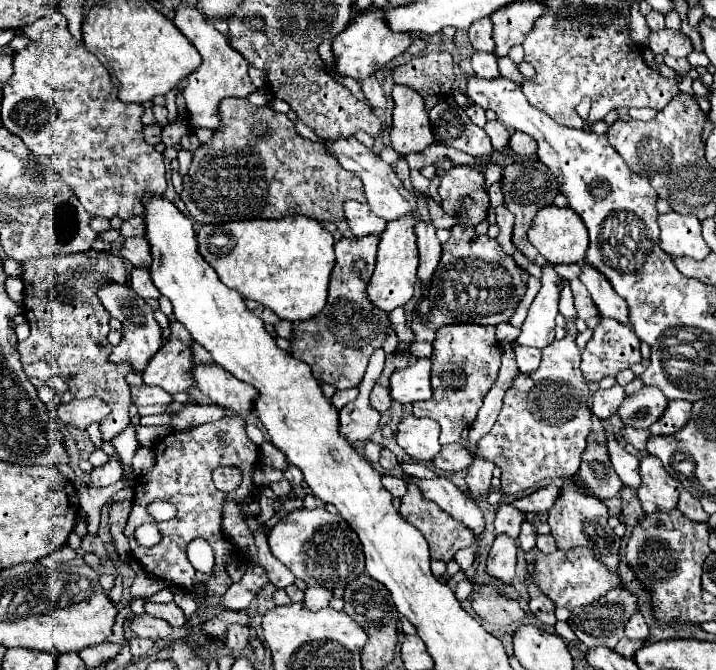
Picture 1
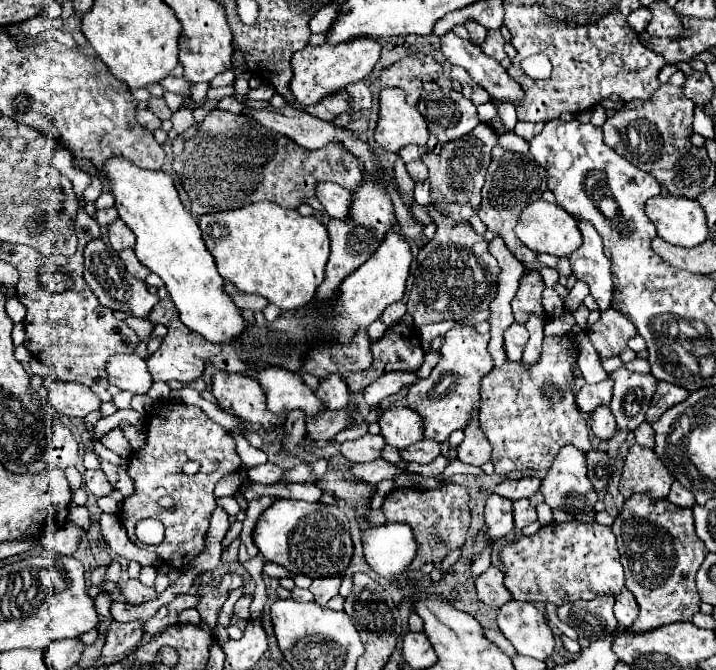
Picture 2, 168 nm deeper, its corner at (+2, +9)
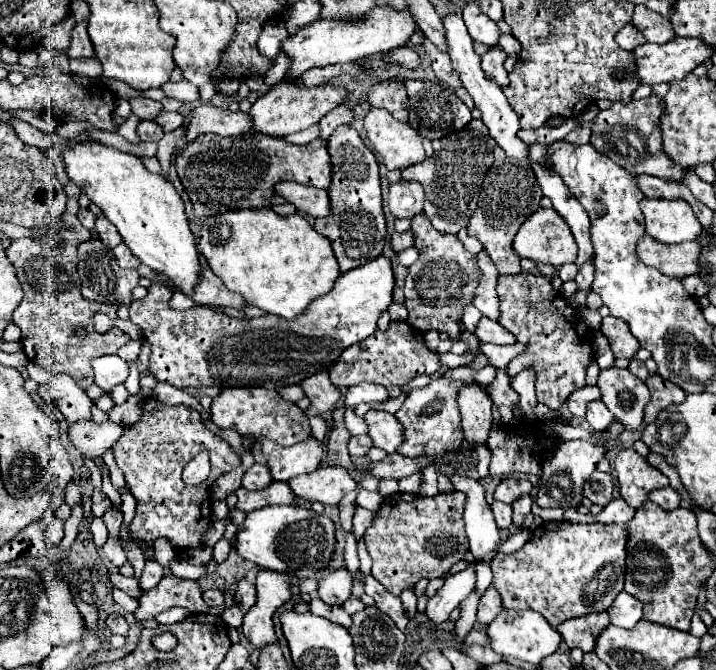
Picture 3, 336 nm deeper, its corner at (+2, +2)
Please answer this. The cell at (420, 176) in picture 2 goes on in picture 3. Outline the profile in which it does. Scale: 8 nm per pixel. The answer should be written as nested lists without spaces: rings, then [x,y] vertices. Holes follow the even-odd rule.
[[[399,180],[389,184],[389,210],[395,218],[413,218],[423,210],[423,188],[417,182]]]

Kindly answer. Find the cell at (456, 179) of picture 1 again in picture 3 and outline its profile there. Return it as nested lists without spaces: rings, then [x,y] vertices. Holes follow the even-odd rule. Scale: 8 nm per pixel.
[[[471,120],[463,130],[451,132],[445,138],[435,140],[431,158],[425,158],[423,162],[413,164],[413,166],[403,170],[405,180],[417,180],[417,182],[423,184],[423,188],[425,188],[425,208],[423,208],[423,212],[439,232],[457,234],[461,228],[467,228],[469,216],[473,216],[473,208],[477,208],[477,192],[481,192],[481,176],[485,176],[485,172],[493,164],[495,146],[497,146],[497,142],[489,136],[485,124],[481,120]]]

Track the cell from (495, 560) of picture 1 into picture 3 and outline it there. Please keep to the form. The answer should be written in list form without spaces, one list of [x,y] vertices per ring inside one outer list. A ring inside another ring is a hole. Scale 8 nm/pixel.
[[[489,586],[489,588],[485,590],[485,594],[481,596],[481,600],[479,600],[477,622],[481,622],[481,624],[489,624],[501,610],[503,610],[501,594],[499,594],[493,586]]]

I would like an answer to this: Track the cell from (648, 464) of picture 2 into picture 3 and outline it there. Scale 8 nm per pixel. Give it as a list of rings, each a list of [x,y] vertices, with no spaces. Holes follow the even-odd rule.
[[[623,448],[619,452],[615,460],[615,470],[619,476],[621,498],[633,508],[639,508],[649,498],[649,492],[669,486],[667,476],[649,466],[647,460],[639,456],[633,448]]]

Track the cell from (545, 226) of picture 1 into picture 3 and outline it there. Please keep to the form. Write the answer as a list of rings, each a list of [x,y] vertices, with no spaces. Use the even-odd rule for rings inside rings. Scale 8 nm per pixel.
[[[539,208],[521,224],[513,240],[513,250],[521,258],[529,258],[533,262],[553,264],[553,266],[563,266],[577,258],[577,244],[573,240],[573,234],[569,232],[569,226],[565,224],[565,220],[557,216],[557,212],[553,212],[553,208]]]

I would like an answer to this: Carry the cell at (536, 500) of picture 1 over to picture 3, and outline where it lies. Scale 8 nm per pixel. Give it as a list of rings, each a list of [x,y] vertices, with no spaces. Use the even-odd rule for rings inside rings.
[[[509,476],[509,478],[503,478],[501,484],[497,486],[495,490],[495,500],[499,502],[505,502],[505,504],[513,504],[515,500],[519,500],[521,496],[527,496],[531,492],[533,484],[527,480],[527,478],[515,478],[515,476]]]

